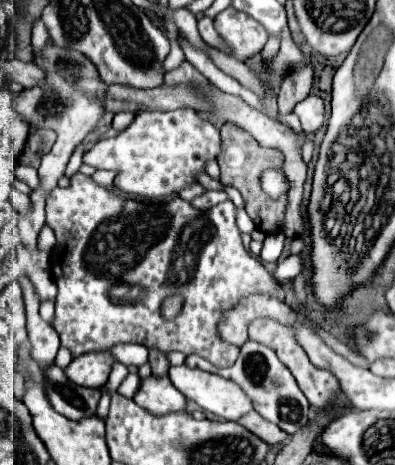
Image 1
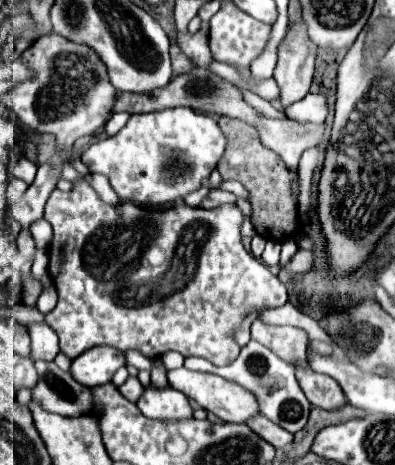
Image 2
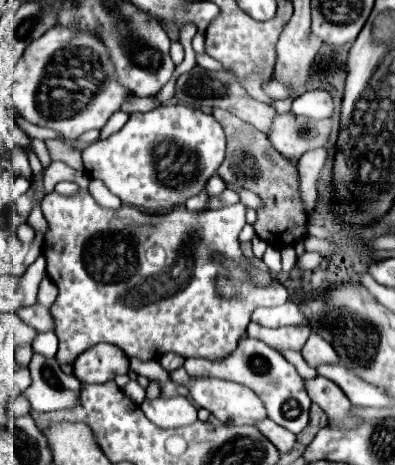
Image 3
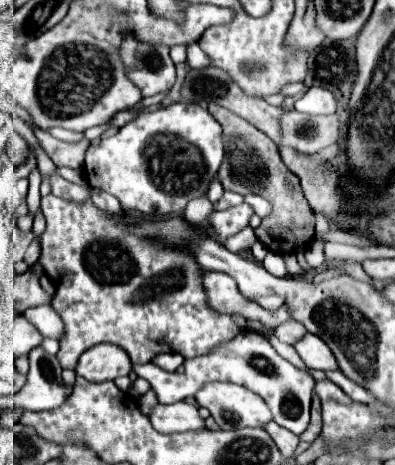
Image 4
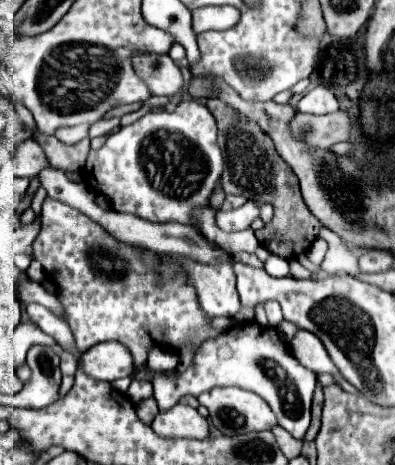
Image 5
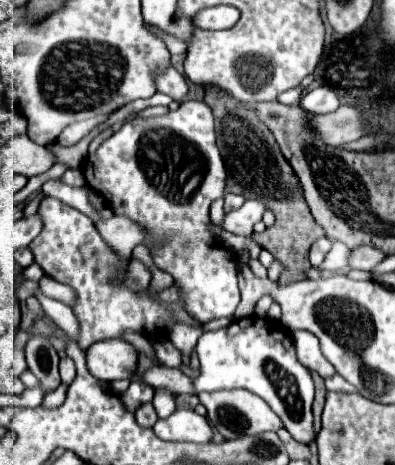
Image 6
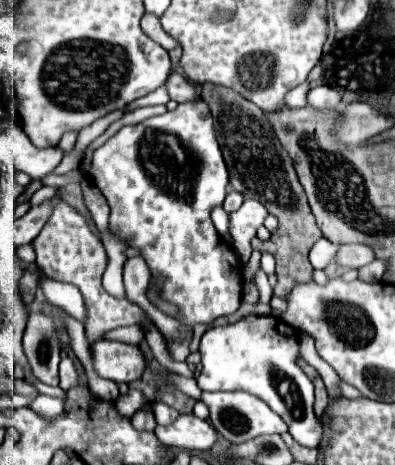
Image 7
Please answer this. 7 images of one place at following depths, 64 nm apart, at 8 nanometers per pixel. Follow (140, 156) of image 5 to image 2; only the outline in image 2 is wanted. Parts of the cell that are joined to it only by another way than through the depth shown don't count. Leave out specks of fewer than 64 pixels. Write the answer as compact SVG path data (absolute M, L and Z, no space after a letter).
M166 108L150 114L132 114L128 124L116 136L92 142L88 148L84 148L80 158L92 174L104 174L108 178L122 202L136 202L140 206L166 206L198 190L218 166L224 148L226 138L212 116L192 108Z

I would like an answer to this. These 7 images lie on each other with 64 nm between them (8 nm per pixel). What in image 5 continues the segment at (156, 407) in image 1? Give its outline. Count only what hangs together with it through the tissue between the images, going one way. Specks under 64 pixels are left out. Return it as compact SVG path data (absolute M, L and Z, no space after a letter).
M176 404L172 410L160 412L154 418L152 430L162 438L204 440L208 438L208 420L202 418L196 408Z

